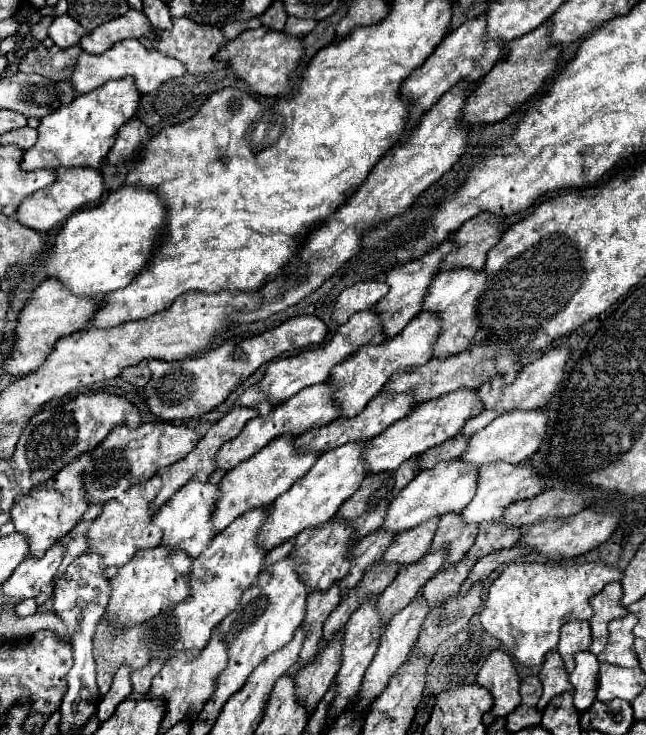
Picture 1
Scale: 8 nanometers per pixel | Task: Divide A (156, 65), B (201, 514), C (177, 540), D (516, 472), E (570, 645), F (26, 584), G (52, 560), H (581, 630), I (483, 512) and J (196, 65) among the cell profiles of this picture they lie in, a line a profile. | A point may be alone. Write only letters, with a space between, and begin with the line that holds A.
A
B C
D I
E H
F G
J

